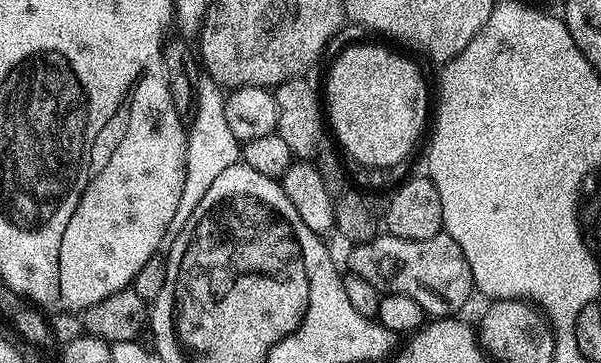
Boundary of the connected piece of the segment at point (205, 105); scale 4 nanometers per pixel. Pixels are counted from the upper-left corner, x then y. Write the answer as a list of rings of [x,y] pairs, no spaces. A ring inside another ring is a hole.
[[[211,78],[199,79],[196,84],[196,114],[188,125],[186,133],[186,161],[184,162],[184,190],[180,194],[180,202],[176,206],[176,215],[172,222],[168,222],[168,229],[164,230],[164,238],[161,239],[159,251],[169,252],[172,242],[180,238],[180,230],[184,230],[184,222],[192,218],[192,210],[200,206],[200,198],[204,198],[212,182],[216,182],[219,174],[224,174],[228,166],[239,163],[240,141],[234,137],[232,130],[228,130],[228,118],[224,115],[224,92],[217,81]]]

